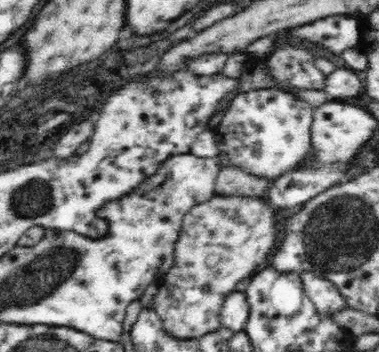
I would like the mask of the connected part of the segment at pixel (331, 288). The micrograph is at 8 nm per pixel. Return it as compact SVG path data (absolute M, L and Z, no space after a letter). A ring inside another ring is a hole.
M301 272L304 291L310 302L317 309L317 314L331 317L334 312L349 307L341 296L340 289L319 273Z

